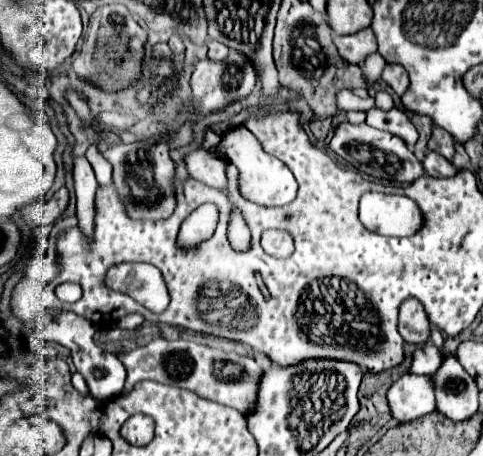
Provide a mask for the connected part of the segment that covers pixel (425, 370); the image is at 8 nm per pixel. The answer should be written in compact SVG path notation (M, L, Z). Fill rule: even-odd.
M426 343L426 345L422 345L422 347L418 347L414 351L414 361L412 361L410 373L418 373L418 375L434 373L434 371L440 369L440 363L442 361L444 361L442 351L436 345Z

